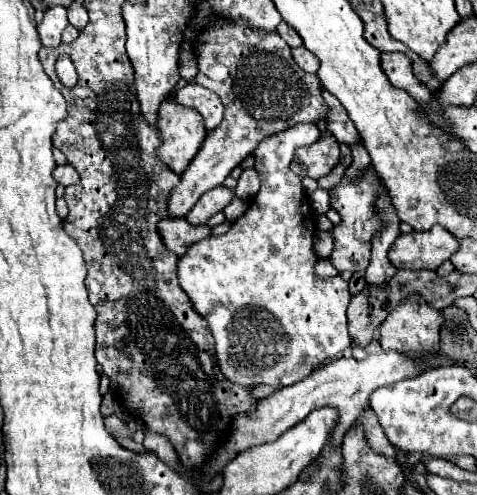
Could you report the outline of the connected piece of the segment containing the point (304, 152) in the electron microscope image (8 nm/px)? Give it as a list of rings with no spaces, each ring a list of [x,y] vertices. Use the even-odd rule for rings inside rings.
[[[323,135],[309,147],[295,151],[291,169],[299,177],[325,177],[339,163],[339,143],[331,135]]]

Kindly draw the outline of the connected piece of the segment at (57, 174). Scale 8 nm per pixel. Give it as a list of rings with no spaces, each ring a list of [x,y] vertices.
[[[69,163],[57,165],[55,171],[53,171],[53,177],[55,177],[57,183],[61,183],[61,185],[65,185],[65,187],[67,187],[67,185],[75,185],[75,183],[79,181],[77,169],[75,169],[73,165],[69,165]]]

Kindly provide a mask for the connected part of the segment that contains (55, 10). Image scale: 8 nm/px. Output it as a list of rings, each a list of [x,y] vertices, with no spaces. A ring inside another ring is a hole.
[[[51,7],[45,11],[43,23],[37,25],[39,37],[45,47],[57,47],[61,43],[61,33],[69,25],[67,21],[67,11],[63,7]]]

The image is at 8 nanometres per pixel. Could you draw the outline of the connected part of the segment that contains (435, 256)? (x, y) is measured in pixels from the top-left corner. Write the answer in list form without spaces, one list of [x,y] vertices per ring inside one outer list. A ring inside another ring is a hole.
[[[433,225],[429,231],[399,235],[389,249],[389,261],[397,269],[437,269],[457,251],[459,241],[441,225]]]

